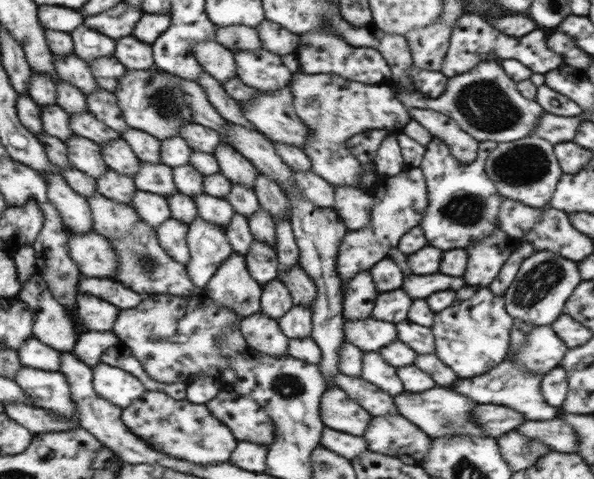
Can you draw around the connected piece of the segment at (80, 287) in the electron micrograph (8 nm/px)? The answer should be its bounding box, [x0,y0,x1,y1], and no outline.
[76,274,145,309]

